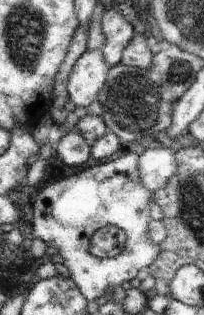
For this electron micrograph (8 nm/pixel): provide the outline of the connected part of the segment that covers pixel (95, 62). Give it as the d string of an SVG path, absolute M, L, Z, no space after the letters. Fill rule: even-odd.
M98 48L86 50L79 55L66 80L68 100L76 107L85 108L90 105L106 83L109 69L103 51Z

